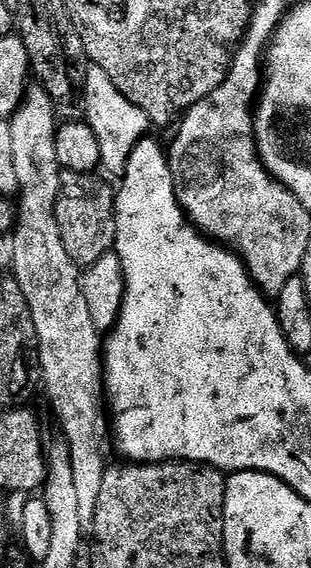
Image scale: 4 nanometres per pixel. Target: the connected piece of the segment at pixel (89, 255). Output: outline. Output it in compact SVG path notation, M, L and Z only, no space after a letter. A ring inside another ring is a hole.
M94 174L76 175L62 180L59 188L59 200L55 203L57 229L65 245L65 253L80 268L93 265L105 253L113 250L115 245L115 196L116 188L106 183L108 180L95 179Z

